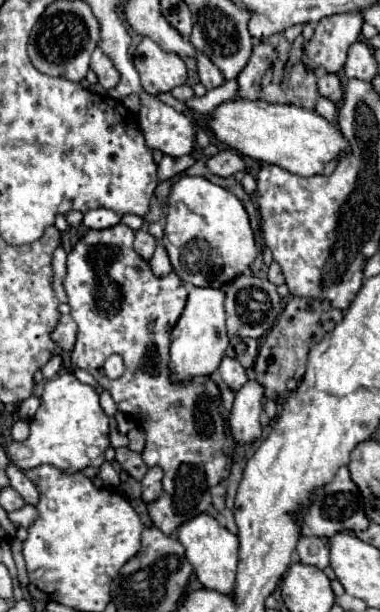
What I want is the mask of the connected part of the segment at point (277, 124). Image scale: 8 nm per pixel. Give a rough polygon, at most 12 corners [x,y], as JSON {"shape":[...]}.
{"shape":[[237,97],[207,129],[301,177],[347,151],[315,111]]}

